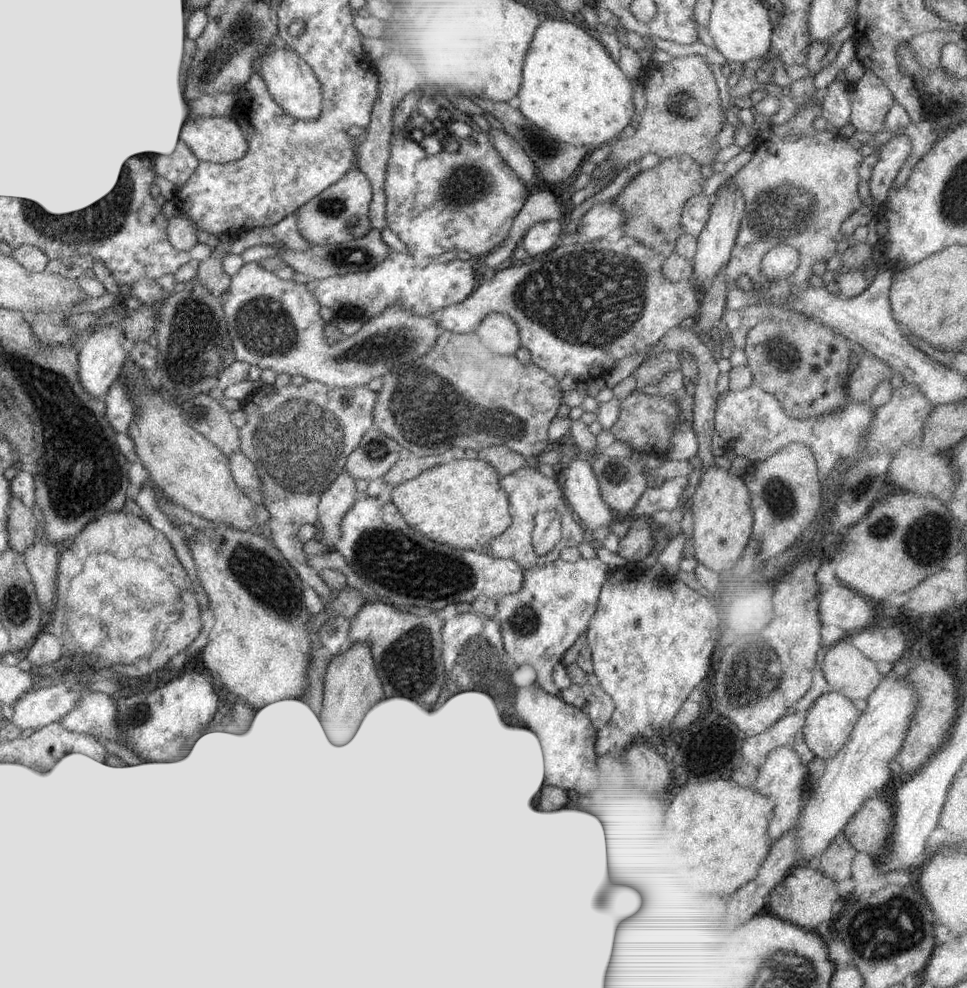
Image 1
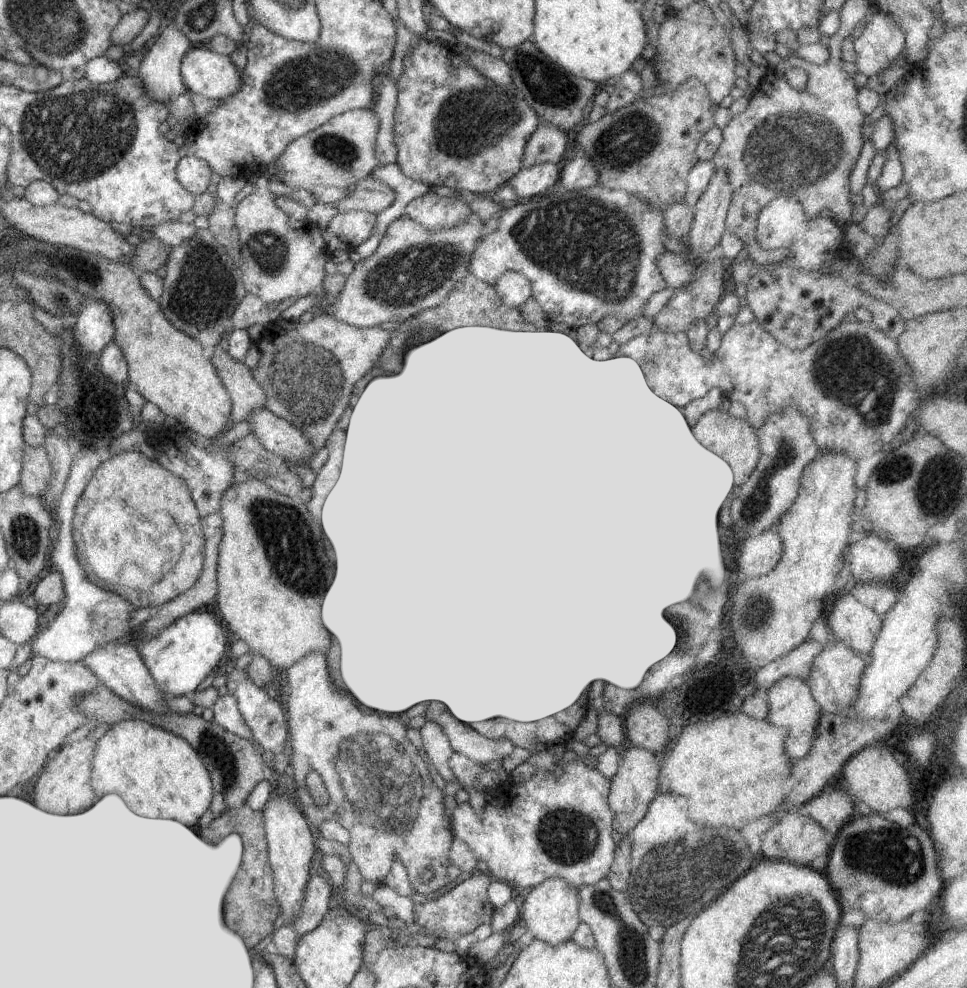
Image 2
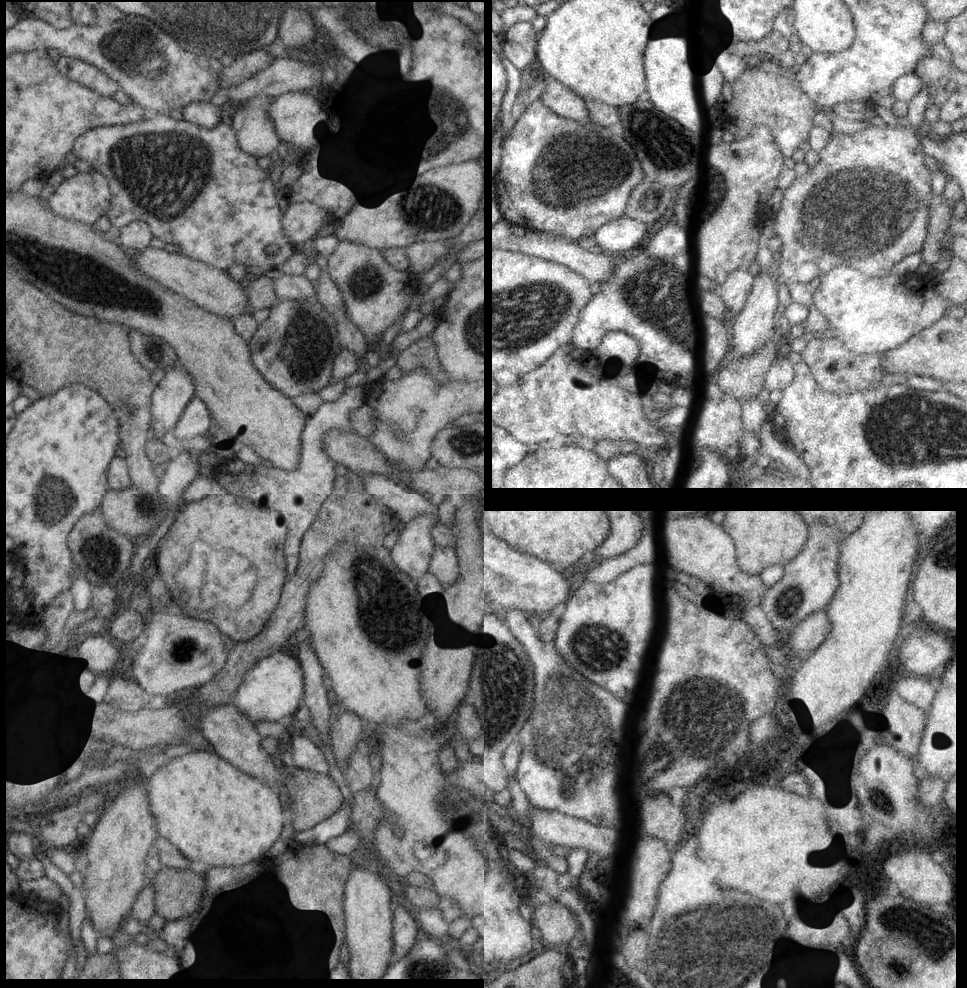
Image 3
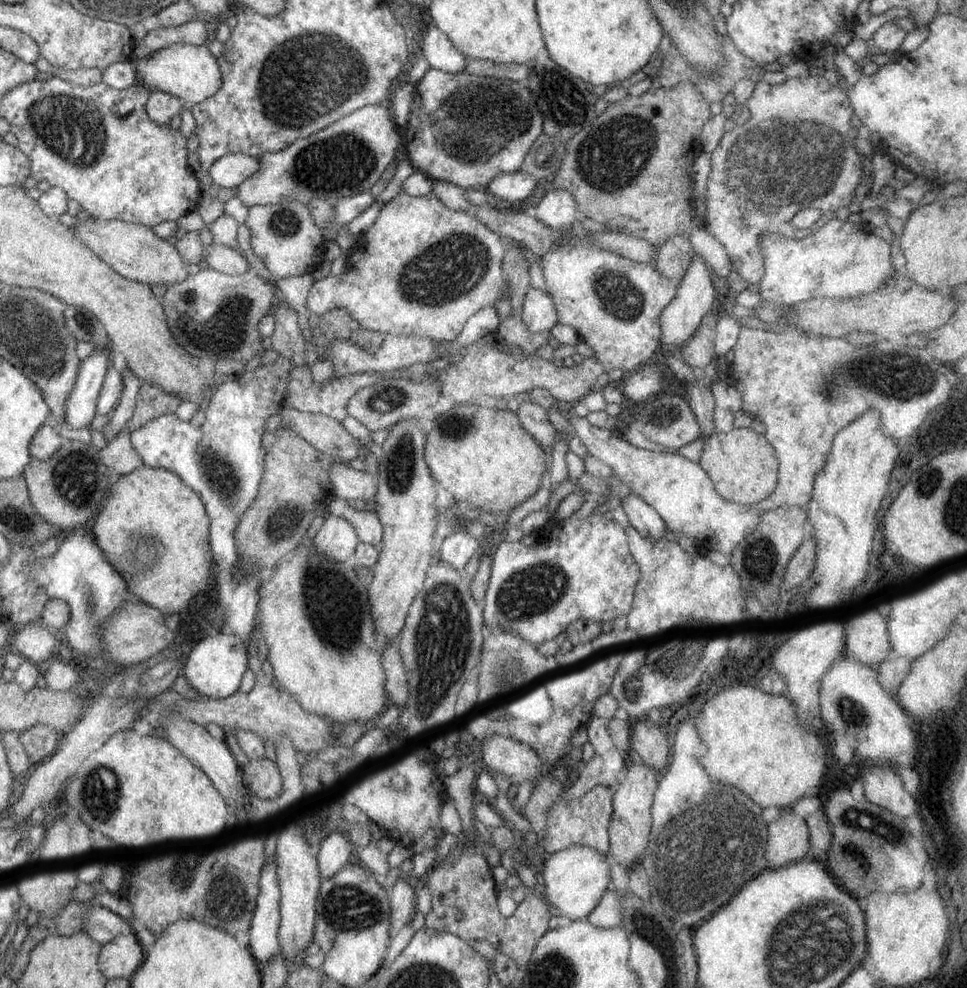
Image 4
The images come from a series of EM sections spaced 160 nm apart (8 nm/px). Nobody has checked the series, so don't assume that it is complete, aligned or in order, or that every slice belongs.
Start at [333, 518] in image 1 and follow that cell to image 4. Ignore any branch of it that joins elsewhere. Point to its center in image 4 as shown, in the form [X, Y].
[337, 540]

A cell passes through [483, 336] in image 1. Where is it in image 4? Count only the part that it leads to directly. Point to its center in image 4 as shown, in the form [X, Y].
[539, 312]

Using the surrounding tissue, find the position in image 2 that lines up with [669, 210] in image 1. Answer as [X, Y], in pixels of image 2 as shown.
[675, 150]

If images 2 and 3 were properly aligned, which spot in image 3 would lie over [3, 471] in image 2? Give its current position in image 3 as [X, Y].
[81, 498]

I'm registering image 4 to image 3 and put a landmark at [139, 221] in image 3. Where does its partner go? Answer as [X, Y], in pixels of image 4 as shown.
[51, 183]

